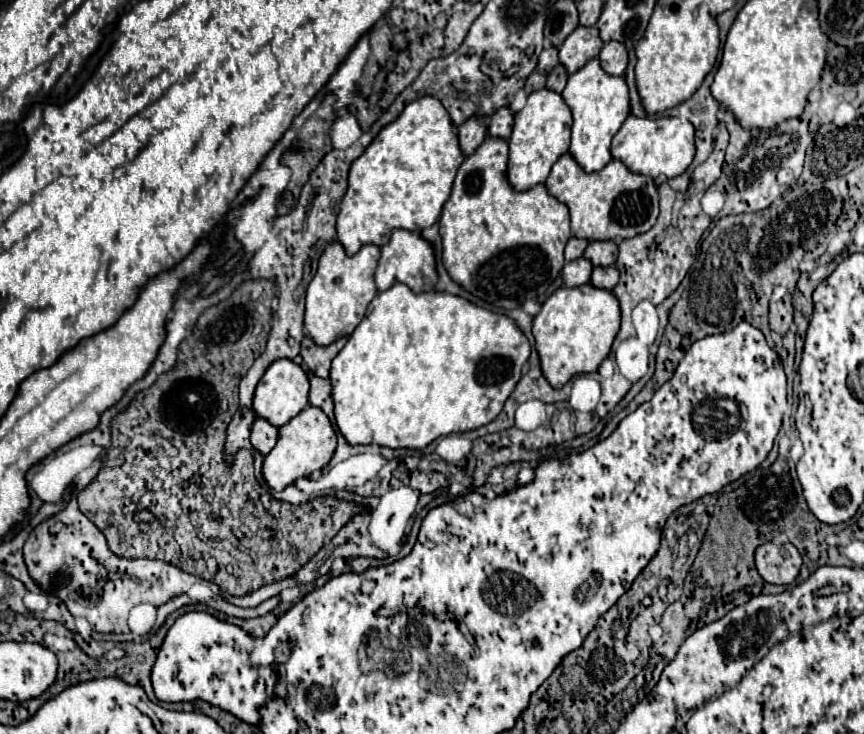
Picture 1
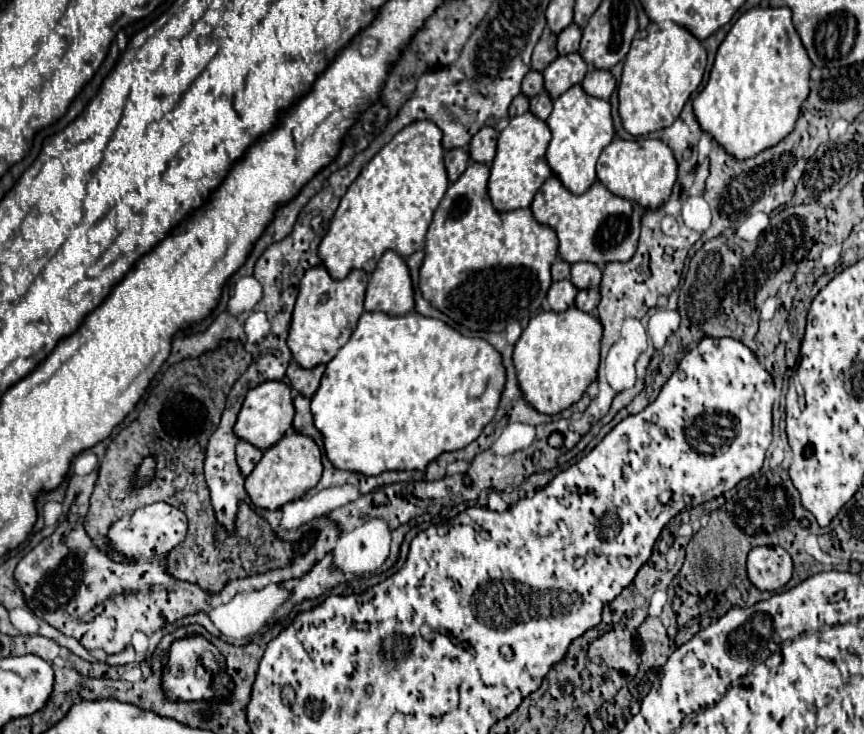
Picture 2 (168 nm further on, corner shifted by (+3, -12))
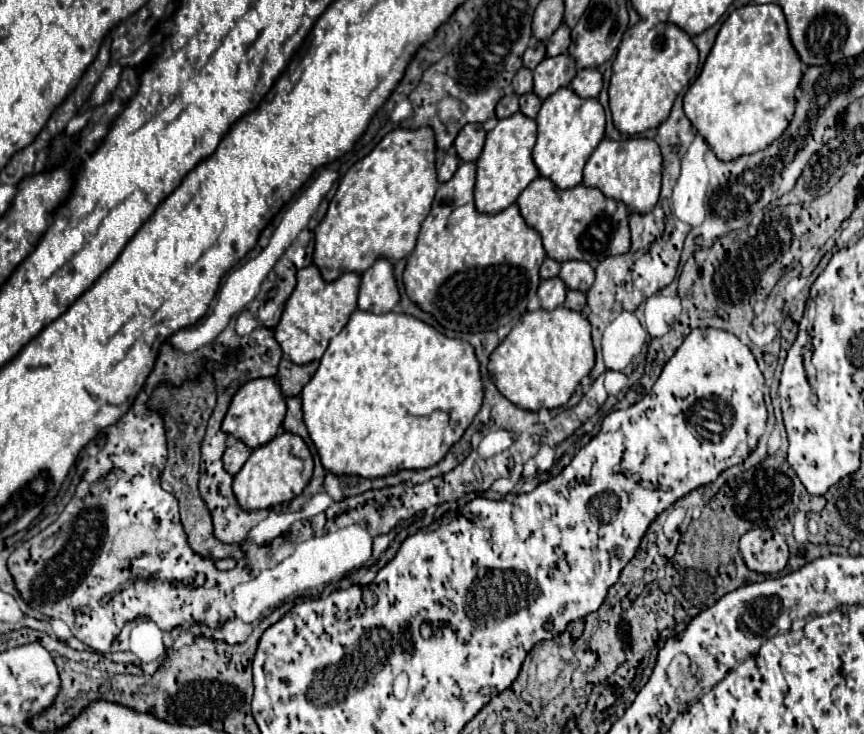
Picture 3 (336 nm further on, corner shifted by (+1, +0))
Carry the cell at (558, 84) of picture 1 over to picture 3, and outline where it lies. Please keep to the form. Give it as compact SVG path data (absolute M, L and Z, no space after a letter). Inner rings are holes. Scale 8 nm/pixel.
M534 91L520 95L520 111L522 111L524 115L536 117L538 111L540 111L540 105L542 105L542 101L540 101L540 97L538 97Z

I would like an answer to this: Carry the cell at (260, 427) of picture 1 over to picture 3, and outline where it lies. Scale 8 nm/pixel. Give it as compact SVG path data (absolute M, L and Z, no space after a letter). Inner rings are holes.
M232 439L224 453L224 469L236 475L242 469L242 465L248 461L248 455L250 455L250 447L240 439Z

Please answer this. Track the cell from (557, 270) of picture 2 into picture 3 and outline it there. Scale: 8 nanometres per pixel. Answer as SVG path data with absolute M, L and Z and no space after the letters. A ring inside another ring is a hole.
M546 257L544 263L542 263L542 267L540 267L540 277L542 279L550 279L550 277L556 277L558 273L560 273L560 263L554 261L554 259L550 259L550 257Z

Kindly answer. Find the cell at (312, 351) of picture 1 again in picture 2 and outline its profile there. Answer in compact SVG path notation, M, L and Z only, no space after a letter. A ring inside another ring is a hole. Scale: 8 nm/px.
M290 361L286 369L286 377L292 389L296 389L304 397L312 397L320 385L324 369L326 369L324 365L318 365L314 369L302 369L296 361Z

